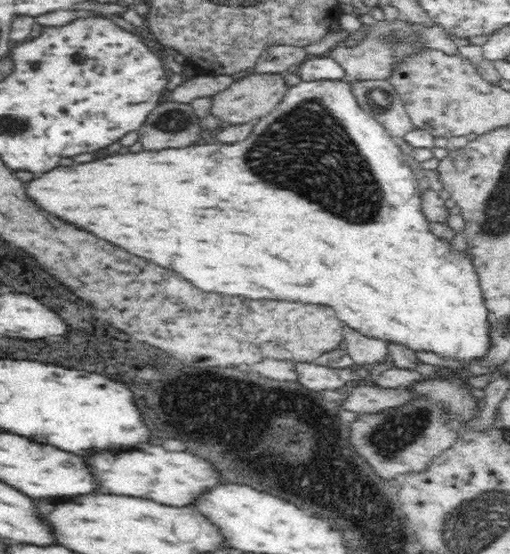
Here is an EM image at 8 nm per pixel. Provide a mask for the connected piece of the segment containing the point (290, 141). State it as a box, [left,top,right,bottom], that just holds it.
[26,80,489,361]

